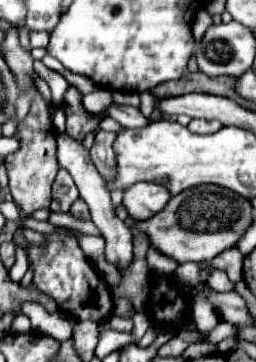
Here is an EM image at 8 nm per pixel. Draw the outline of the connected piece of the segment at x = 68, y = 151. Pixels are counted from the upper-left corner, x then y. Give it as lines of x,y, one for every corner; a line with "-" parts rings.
60,133
56,139
58,139
58,155
56,155
58,165
60,165
62,169
66,169
66,171
72,175
72,179
74,179
78,191
80,191
80,197
88,203
92,221
94,221
94,225
100,229
100,233
102,233
102,237
104,237
104,241
106,241
106,249
104,249
106,261
112,263
118,271
124,271
124,269
132,263
132,259
134,259
134,247
132,247
132,233
130,233
130,229
114,215
114,207
112,207
112,203
110,203
108,189
104,187
104,179
102,179
102,175
96,171
94,163
90,161
90,155
88,155
88,151
82,147
82,143
72,141
72,137
66,135
66,133

